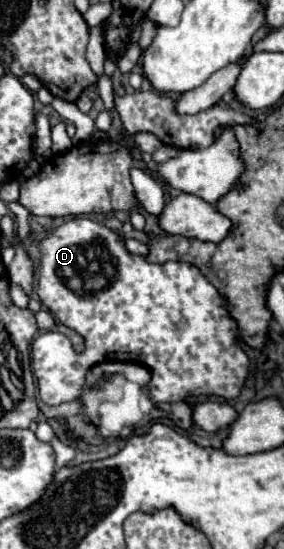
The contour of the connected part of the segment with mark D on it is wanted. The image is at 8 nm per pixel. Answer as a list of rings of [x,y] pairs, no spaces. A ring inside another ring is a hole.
[[[75,217],[41,241],[37,295],[63,325],[85,339],[85,351],[77,355],[81,363],[79,377],[103,361],[139,363],[155,373],[155,383],[147,385],[153,401],[185,401],[189,395],[233,399],[243,387],[249,359],[237,345],[237,325],[229,317],[219,291],[191,263],[149,263],[141,255],[129,253],[123,239],[111,229],[91,219]],[[91,295],[109,295],[111,301],[91,301]]]

